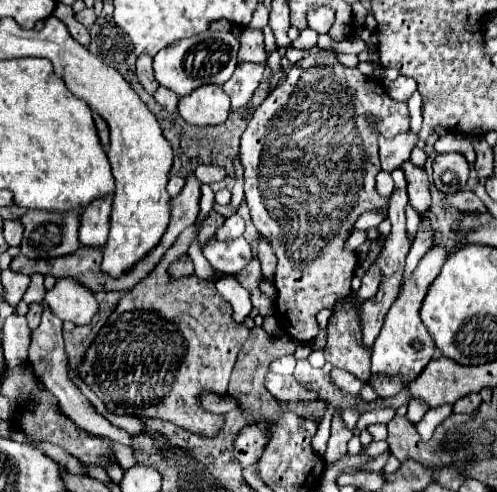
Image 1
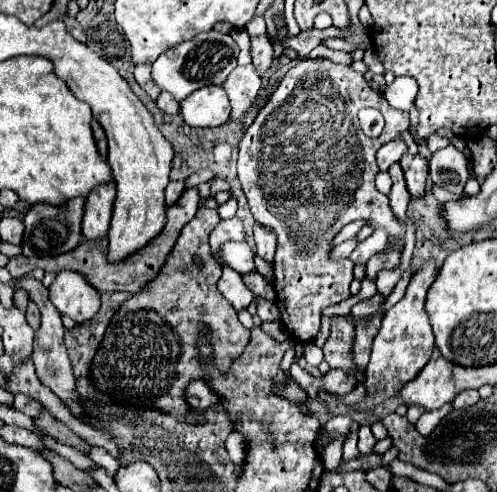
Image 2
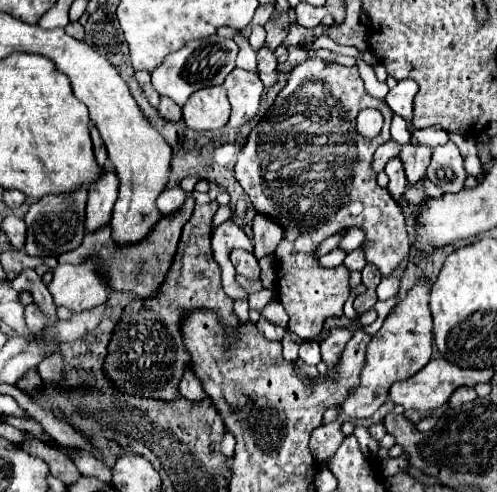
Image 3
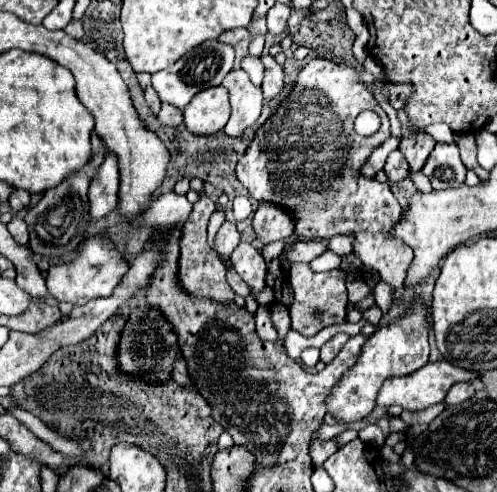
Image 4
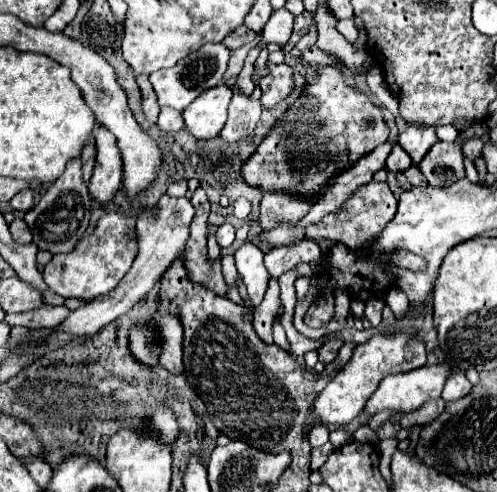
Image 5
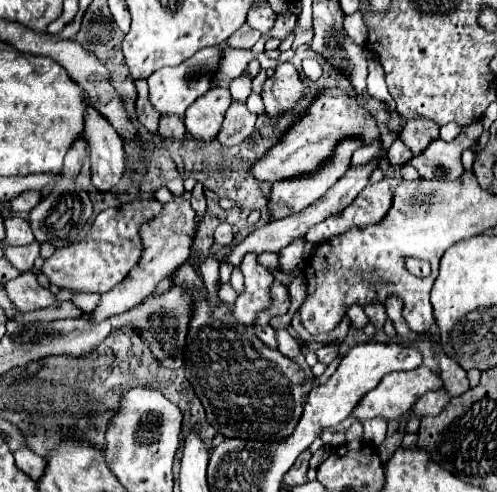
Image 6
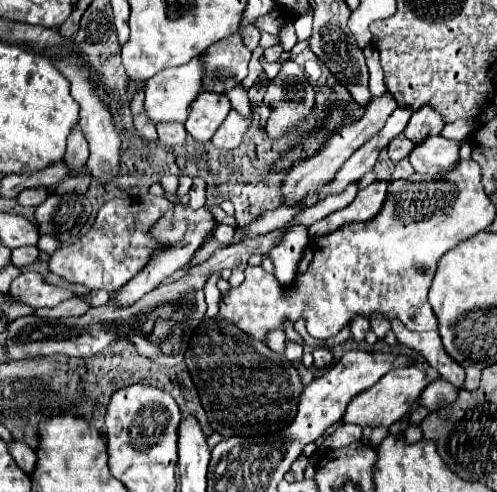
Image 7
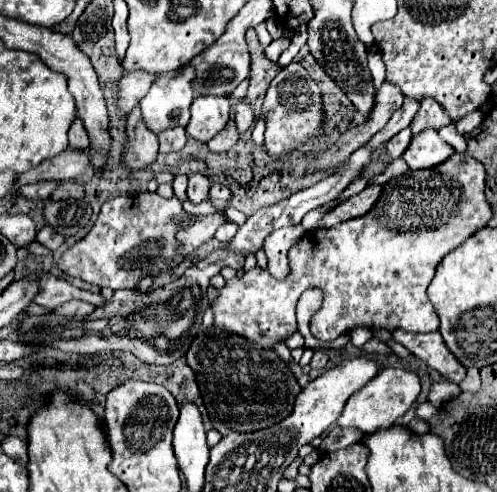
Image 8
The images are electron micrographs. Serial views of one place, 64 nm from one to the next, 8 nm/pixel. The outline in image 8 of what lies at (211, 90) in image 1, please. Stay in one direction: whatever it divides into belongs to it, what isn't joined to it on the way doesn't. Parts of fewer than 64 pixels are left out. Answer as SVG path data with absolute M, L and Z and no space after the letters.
M200 96L192 102L190 112L192 118L186 126L186 132L198 142L208 142L224 130L224 124L228 124L230 104L228 98Z

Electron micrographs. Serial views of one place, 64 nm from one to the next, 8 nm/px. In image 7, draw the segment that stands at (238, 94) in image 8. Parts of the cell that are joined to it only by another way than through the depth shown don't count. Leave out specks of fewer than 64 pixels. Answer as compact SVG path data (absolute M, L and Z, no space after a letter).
M258 48L258 50L254 50L252 52L252 58L248 64L248 75L242 81L242 85L245 90L249 90L254 82L257 80L258 76L262 73L263 68L260 61L260 57L262 56L262 48Z

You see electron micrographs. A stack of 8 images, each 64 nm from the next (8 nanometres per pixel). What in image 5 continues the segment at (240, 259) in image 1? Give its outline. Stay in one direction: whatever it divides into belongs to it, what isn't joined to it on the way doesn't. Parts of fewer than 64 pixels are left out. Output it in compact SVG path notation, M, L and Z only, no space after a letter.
M234 254L234 258L236 258L236 268L240 270L244 284L248 288L248 296L250 296L250 304L252 304L252 306L244 304L244 308L254 310L264 298L270 274L268 274L266 266L262 264L262 254Z

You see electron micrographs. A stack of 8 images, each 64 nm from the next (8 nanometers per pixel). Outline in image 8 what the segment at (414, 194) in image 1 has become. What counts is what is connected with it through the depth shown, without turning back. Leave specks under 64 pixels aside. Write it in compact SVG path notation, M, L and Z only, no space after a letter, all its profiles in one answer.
M422 100L420 110L416 112L410 128L414 134L426 130L426 128L442 128L448 126L452 120L448 120L448 114L444 112L444 108L440 108L440 104L436 104L436 100Z

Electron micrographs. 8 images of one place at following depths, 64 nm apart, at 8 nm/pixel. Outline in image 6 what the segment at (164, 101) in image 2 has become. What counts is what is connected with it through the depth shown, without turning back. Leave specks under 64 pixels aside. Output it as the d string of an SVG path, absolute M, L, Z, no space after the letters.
M162 116L158 134L166 140L182 140L184 134L186 134L182 118L180 116Z

